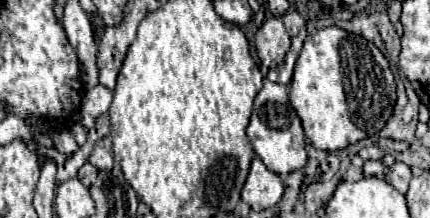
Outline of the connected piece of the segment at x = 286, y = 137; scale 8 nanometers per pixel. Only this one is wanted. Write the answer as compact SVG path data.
M263 80L263 88L255 96L255 106L251 114L251 122L247 126L247 138L255 150L255 154L263 160L271 172L279 172L279 176L287 176L293 170L299 170L307 162L305 152L305 134L301 128L301 120L289 104L289 86Z

